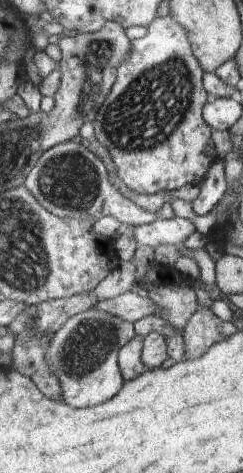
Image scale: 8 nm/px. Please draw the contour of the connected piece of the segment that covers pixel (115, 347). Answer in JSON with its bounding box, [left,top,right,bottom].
[48,307,136,408]

